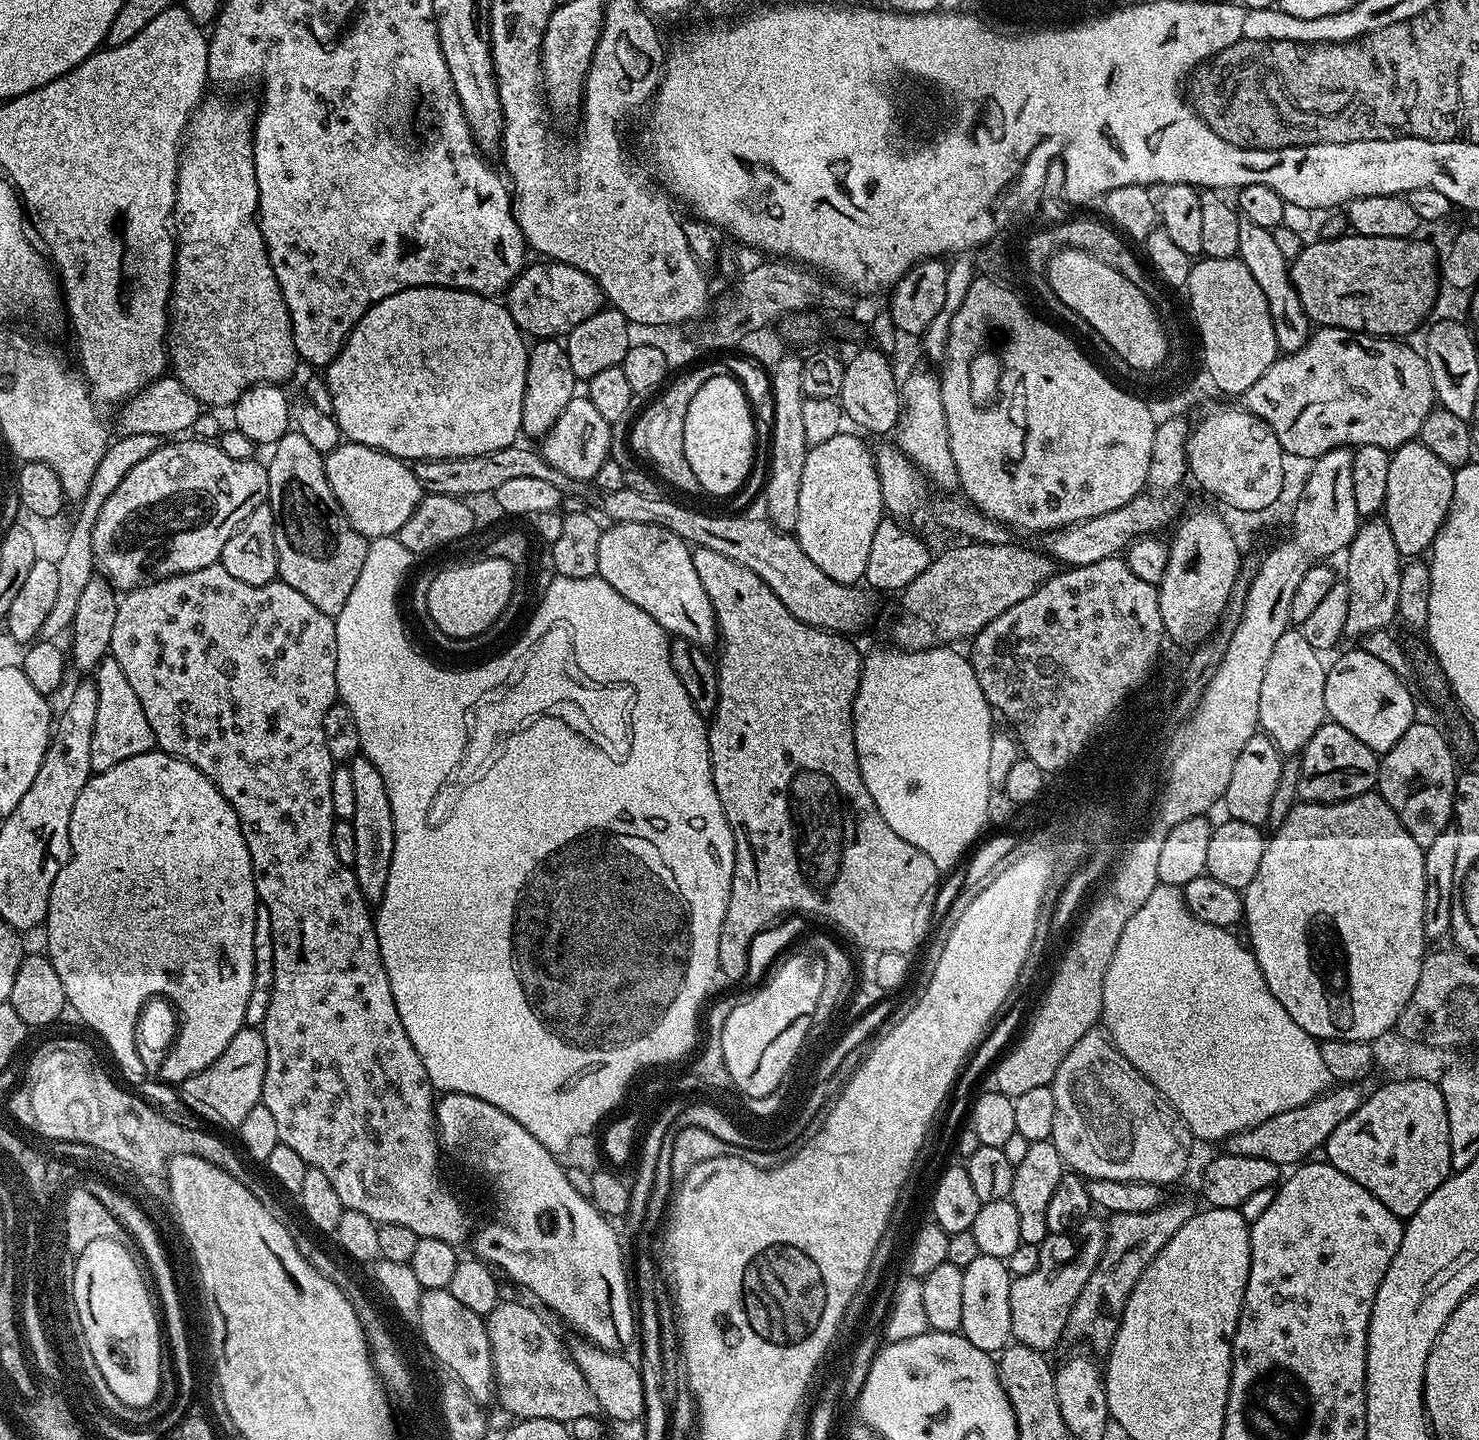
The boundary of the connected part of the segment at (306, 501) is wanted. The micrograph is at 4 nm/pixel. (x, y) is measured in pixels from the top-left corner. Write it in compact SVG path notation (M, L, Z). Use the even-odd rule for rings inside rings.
M290 430L271 449L272 461L267 461L268 469L268 499L274 514L274 542L276 543L276 570L279 579L284 583L300 588L303 585L304 595L322 610L322 614L335 617L346 606L346 598L350 590L354 590L354 582L358 582L358 574L362 574L362 566L366 562L366 554L370 543L369 537L352 529L352 523L344 516L344 511L338 506L334 494L330 490L330 482L324 469L325 453L319 452L309 443L305 434Z

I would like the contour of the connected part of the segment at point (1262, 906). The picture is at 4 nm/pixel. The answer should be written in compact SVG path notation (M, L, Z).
M1375 791L1343 800L1337 804L1309 804L1298 802L1290 810L1290 814L1282 822L1280 828L1275 829L1267 837L1262 863L1258 866L1258 874L1254 874L1254 882L1243 889L1244 918L1248 924L1247 943L1256 956L1258 966L1266 978L1266 986L1270 986L1270 994L1286 1006L1286 1014L1302 1026L1310 1035L1322 1040L1366 1040L1376 1042L1379 1036L1384 1036L1395 1029L1400 1020L1406 1002L1414 994L1414 986L1418 986L1418 974L1422 974L1422 966L1426 955L1426 941L1422 914L1424 913L1424 899L1426 898L1426 866L1424 865L1424 849L1410 838L1406 826L1390 810L1390 806Z

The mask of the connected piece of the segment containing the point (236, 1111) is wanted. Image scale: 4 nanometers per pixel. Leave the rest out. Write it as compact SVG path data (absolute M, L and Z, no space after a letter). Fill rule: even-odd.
M243 1027L230 1038L230 1046L218 1054L216 1061L210 1066L206 1066L198 1074L180 1081L178 1091L180 1100L196 1116L201 1116L204 1120L209 1120L212 1124L217 1124L220 1128L239 1129L242 1118L254 1110L254 1106L261 1103L262 1082L266 1078L266 1038L260 1028Z

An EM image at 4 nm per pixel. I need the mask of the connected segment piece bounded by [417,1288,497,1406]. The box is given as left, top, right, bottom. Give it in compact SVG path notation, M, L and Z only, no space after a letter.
M447 1288L423 1289L418 1306L418 1328L428 1352L440 1364L445 1364L455 1380L469 1391L481 1406L493 1399L496 1391L496 1371L492 1361L492 1347L485 1317L474 1314L450 1294Z

